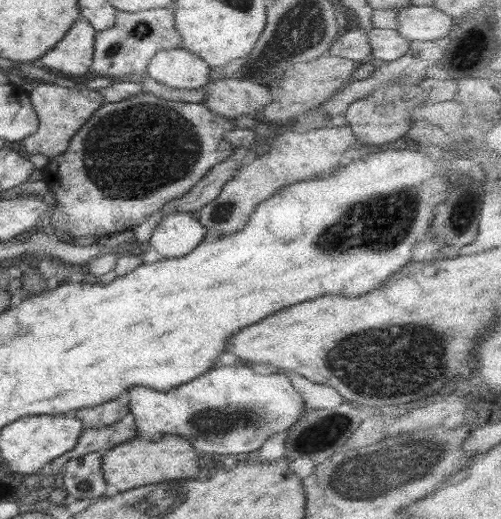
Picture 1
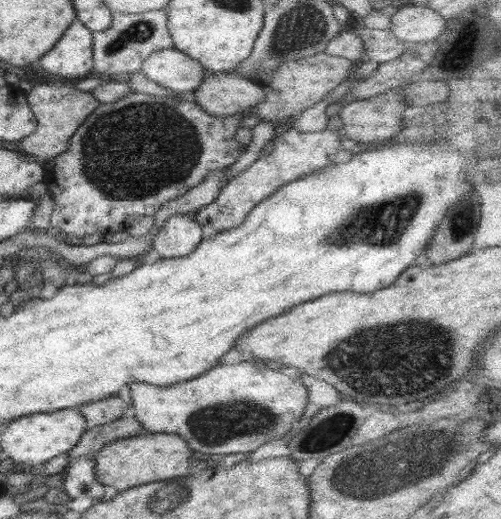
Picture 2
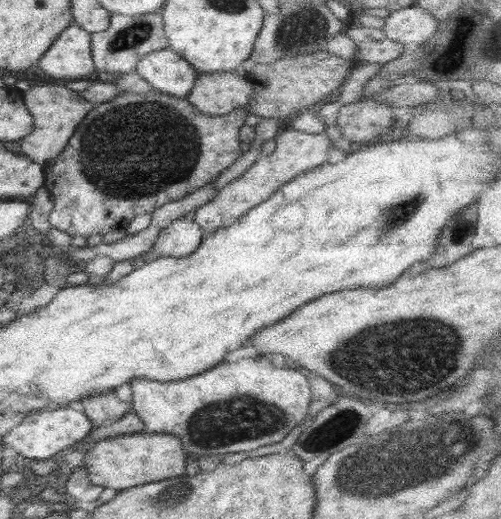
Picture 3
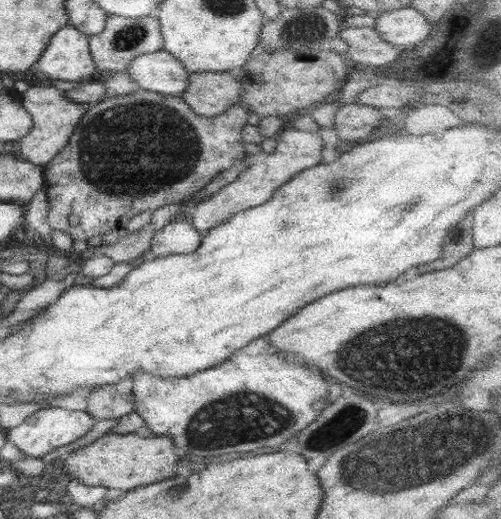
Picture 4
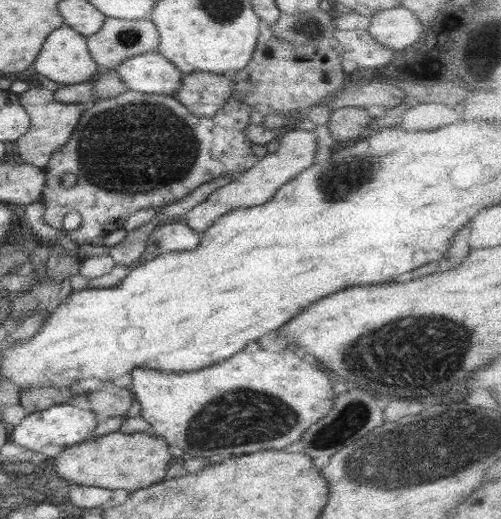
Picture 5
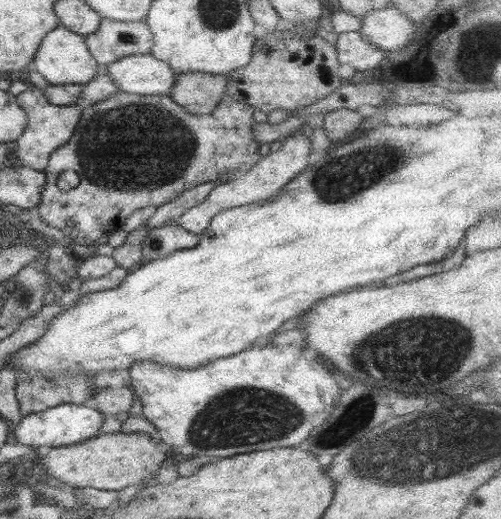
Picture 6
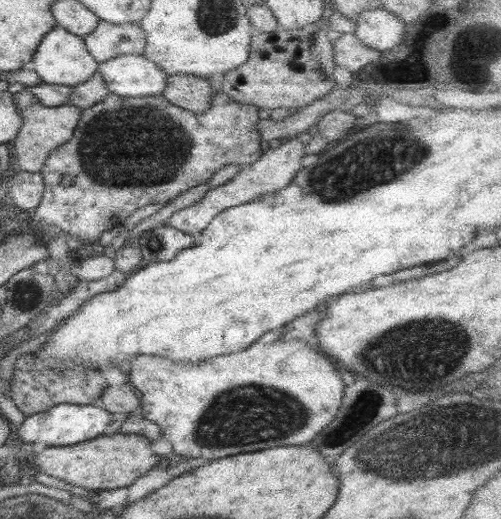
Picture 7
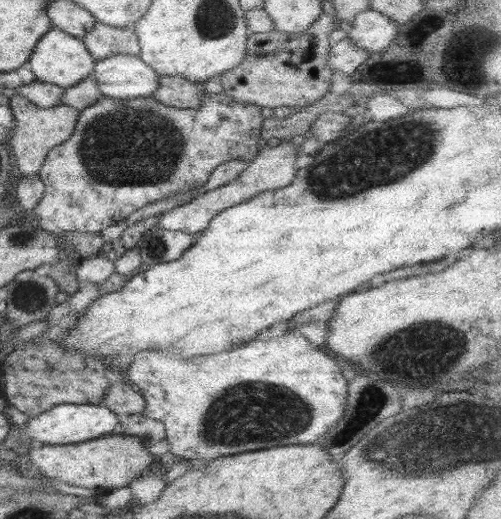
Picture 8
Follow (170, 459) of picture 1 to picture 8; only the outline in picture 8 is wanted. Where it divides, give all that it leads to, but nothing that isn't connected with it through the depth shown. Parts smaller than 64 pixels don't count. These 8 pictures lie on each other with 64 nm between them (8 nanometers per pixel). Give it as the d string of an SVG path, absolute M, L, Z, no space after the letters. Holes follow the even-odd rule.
M119 430L114 434L104 435L76 444L43 445L38 449L30 449L28 458L44 476L50 479L59 478L68 485L93 488L100 491L128 487L136 478L144 475L147 471L151 471L153 469L152 462L154 461L154 456L148 452L140 438L124 435Z

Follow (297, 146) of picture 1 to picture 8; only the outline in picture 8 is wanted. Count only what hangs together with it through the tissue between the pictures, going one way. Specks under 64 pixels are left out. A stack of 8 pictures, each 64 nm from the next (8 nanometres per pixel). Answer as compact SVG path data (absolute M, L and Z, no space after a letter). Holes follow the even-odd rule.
M284 139L278 146L266 146L260 149L253 158L248 168L246 168L236 180L209 190L208 192L196 195L189 203L177 206L168 212L162 213L159 217L158 227L166 230L179 230L191 235L201 233L221 210L230 208L236 204L246 202L262 192L284 188L288 186L296 177L296 157L297 150L294 143Z

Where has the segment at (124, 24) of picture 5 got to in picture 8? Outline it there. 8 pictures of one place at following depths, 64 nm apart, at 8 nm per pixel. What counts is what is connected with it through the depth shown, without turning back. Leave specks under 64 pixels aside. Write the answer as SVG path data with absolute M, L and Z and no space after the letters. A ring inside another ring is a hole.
M97 23L94 29L82 38L82 42L95 62L113 55L136 56L140 53L140 44L134 29L114 28Z

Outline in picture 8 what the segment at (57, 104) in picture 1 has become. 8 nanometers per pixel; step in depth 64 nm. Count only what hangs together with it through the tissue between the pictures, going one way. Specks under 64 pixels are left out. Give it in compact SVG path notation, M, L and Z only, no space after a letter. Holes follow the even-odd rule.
M16 93L9 100L9 106L14 115L15 127L13 135L6 141L6 144L15 160L18 175L37 175L51 148L66 142L72 136L79 117L79 110L66 105L38 108L32 102L28 102L28 98Z

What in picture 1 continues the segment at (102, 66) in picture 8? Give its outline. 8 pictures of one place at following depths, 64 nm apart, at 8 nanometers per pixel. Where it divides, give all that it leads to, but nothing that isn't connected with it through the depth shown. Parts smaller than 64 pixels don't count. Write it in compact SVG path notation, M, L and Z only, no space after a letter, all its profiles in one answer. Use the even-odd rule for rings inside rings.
M184 48L158 51L150 59L147 72L160 84L190 91L208 85L212 68L202 58Z

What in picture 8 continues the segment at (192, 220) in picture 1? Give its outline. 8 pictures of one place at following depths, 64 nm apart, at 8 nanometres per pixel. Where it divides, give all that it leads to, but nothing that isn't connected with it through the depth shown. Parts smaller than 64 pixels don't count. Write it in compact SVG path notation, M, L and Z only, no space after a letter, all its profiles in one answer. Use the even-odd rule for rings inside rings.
M152 227L140 235L140 240L137 242L141 261L151 267L178 260L182 253L196 242L196 237L197 235L179 230Z

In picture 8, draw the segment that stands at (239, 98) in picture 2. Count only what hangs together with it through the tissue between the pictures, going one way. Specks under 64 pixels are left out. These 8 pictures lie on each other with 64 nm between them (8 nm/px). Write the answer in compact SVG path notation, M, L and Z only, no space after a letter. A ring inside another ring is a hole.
M183 76L159 77L158 91L151 97L174 108L198 109L202 105L203 83L193 83Z

